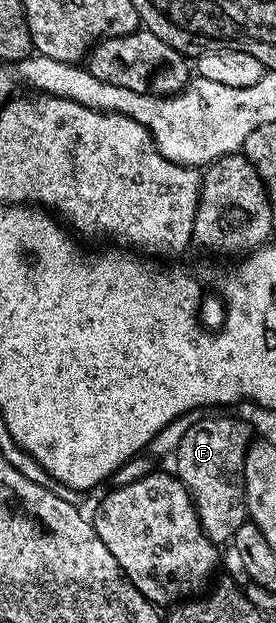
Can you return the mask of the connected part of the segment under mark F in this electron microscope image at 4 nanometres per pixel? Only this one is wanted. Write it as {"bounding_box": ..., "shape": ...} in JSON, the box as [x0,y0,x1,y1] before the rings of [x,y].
{"bounding_box":[173,416,253,546],"shape":[[[211,416],[208,420],[196,419],[188,433],[181,438],[180,446],[173,455],[177,478],[187,488],[191,495],[191,505],[199,515],[199,525],[202,526],[204,534],[211,539],[216,546],[234,541],[237,530],[248,523],[247,499],[243,489],[243,463],[247,453],[247,445],[253,439],[252,433],[247,433],[247,428],[239,420],[231,416]]]}

